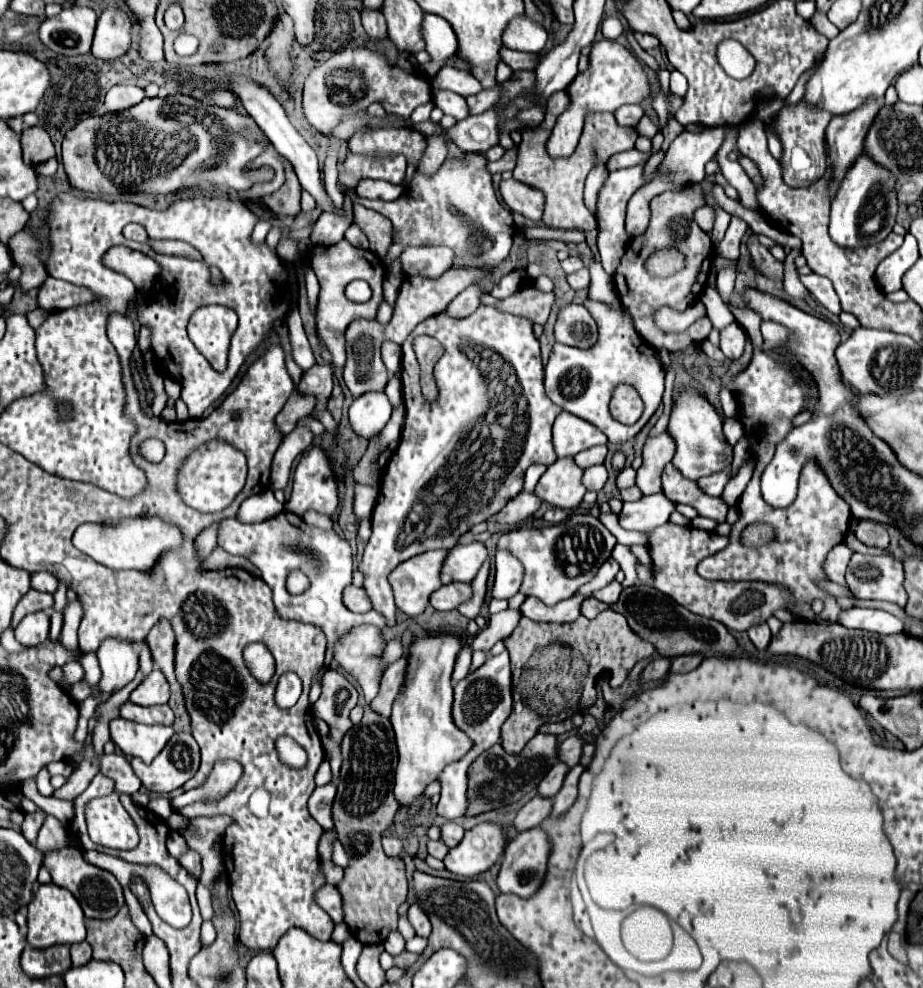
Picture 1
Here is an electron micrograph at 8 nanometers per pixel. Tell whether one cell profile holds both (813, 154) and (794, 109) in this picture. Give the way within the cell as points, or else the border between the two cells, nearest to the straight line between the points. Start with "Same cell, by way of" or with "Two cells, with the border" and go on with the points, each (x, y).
Same cell, by way of (808, 128)

